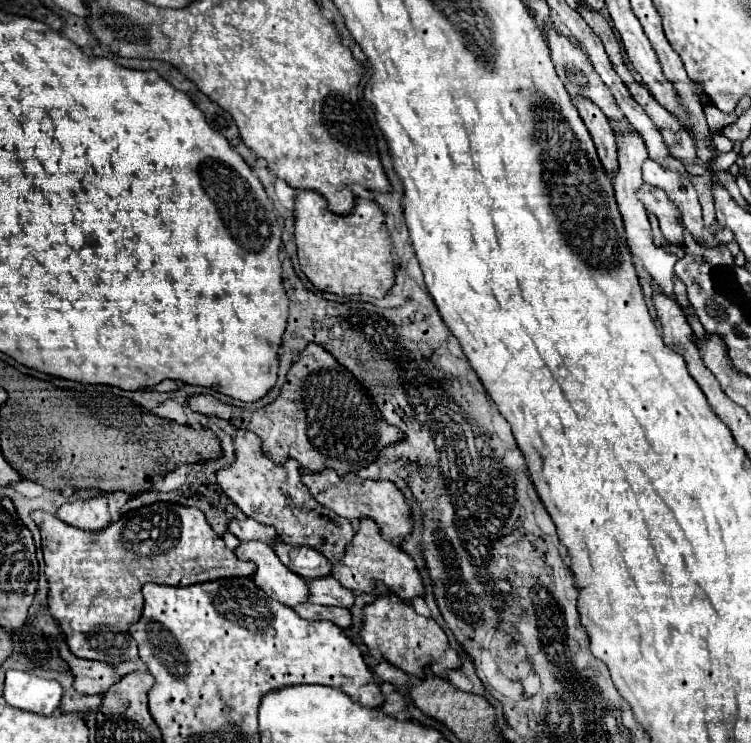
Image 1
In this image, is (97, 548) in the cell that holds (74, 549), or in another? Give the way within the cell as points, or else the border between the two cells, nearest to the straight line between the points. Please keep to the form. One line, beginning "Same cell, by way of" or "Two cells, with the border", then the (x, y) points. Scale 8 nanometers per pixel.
Same cell, by way of (85, 547)

